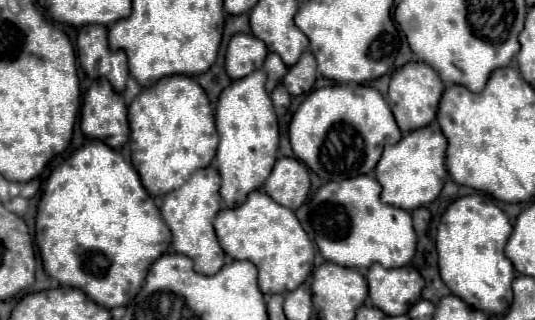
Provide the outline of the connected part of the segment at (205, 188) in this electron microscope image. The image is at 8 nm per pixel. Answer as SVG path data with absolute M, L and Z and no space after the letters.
M211 166L197 170L181 188L169 192L161 206L161 214L173 234L175 252L191 258L195 262L195 270L199 274L215 274L225 264L225 252L221 250L213 224L211 224L219 212L219 206L221 206L219 174Z

